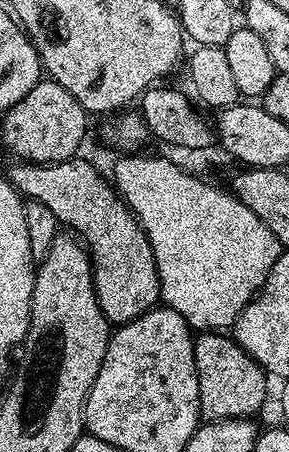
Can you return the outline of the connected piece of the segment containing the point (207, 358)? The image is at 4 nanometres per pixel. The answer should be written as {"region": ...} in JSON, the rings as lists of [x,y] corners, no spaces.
{"region":[[[208,331],[194,340],[194,364],[200,389],[199,416],[206,421],[249,419],[266,403],[268,376],[229,334]]]}

